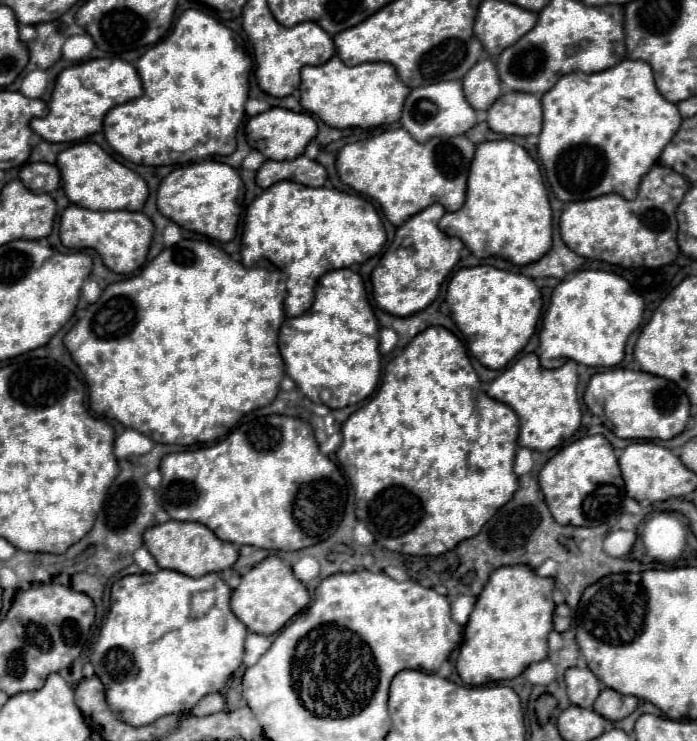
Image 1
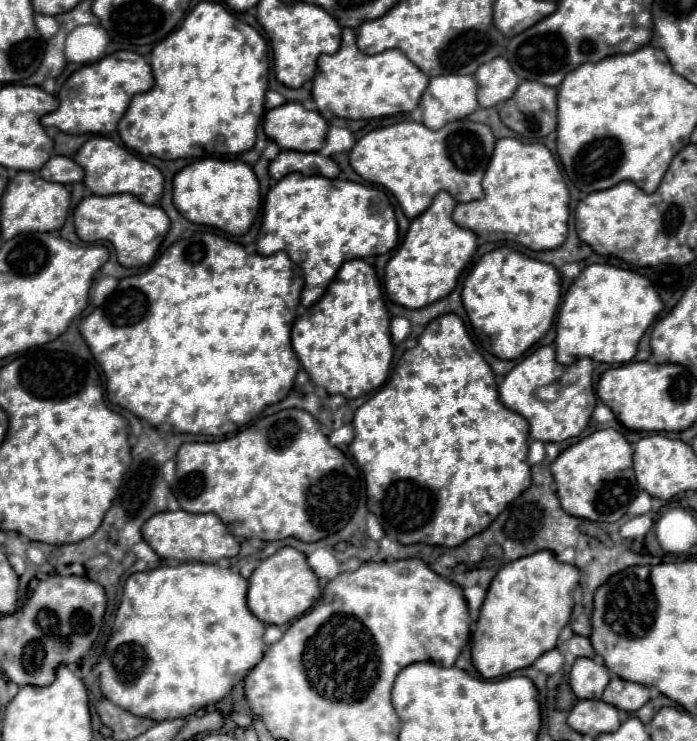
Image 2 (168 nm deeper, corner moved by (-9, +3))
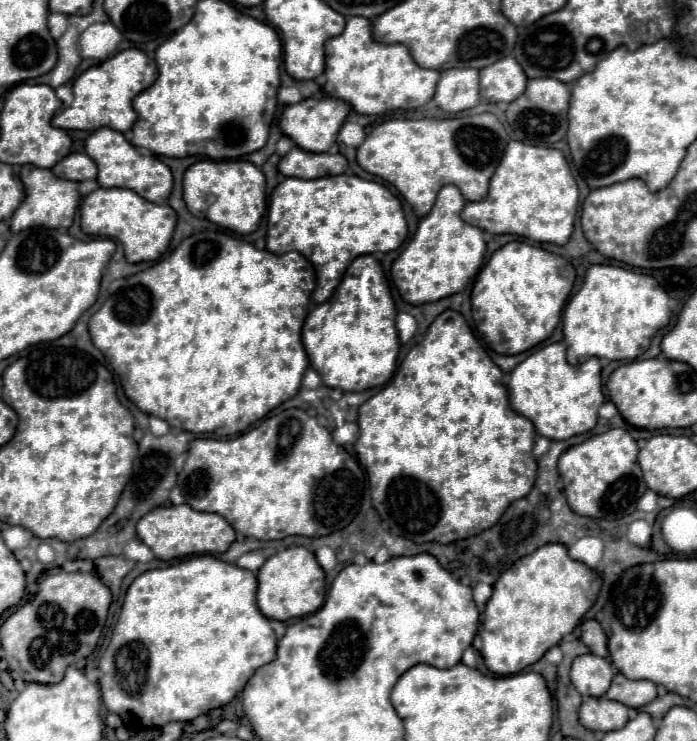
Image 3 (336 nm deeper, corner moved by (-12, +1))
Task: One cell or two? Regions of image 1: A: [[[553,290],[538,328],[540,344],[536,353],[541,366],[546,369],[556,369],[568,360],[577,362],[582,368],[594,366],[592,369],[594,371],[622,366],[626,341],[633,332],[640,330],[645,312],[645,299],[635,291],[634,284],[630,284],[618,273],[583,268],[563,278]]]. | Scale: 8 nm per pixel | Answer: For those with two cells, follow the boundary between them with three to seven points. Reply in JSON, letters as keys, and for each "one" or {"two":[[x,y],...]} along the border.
{"A":"one"}

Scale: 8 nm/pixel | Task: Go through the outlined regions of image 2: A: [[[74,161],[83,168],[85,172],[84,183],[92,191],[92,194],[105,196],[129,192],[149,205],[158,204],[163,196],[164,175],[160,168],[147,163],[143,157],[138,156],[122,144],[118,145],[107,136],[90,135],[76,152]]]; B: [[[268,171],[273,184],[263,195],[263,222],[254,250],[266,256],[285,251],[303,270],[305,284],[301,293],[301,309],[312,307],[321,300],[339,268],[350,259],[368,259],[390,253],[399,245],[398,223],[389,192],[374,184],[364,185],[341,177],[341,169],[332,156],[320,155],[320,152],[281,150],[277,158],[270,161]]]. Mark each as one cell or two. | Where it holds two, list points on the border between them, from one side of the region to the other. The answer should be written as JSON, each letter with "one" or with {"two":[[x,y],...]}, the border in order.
{"A":"one","B":{"two":[[340,177],[328,178],[320,174],[305,175],[300,172],[291,171],[273,182]]}}

